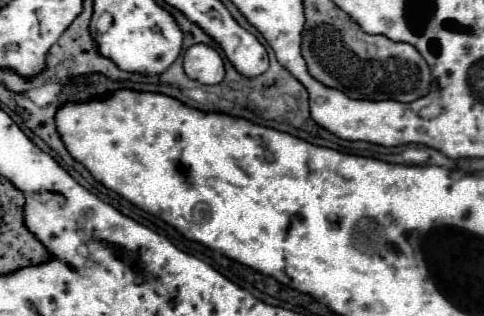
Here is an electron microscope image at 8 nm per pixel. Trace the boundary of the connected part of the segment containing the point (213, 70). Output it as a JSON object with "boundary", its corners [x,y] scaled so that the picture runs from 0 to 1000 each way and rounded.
{"boundary":[[[388,155],[380,225],[393,250],[421,269],[446,269],[463,250],[463,193],[446,155]]]}

